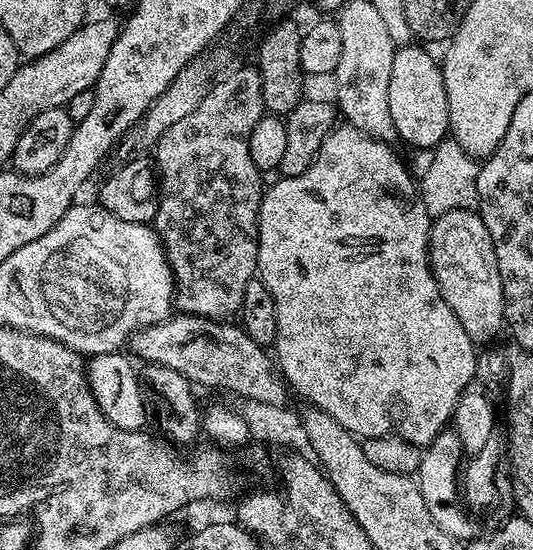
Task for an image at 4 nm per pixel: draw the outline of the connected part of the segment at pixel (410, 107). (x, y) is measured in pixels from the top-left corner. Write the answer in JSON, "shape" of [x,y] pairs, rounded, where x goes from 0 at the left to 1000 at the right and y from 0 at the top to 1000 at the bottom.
{"shape":[[[750,82],[737,96],[732,122],[730,195],[732,213],[749,251],[773,267],[820,267],[842,244],[841,185],[827,116],[788,82]]]}

